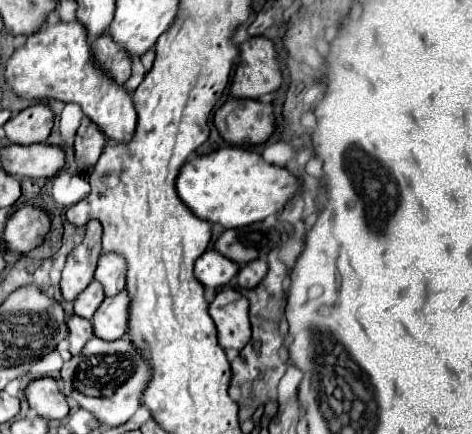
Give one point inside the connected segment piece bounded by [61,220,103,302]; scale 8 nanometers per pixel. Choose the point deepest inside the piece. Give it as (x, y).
(81, 263)

